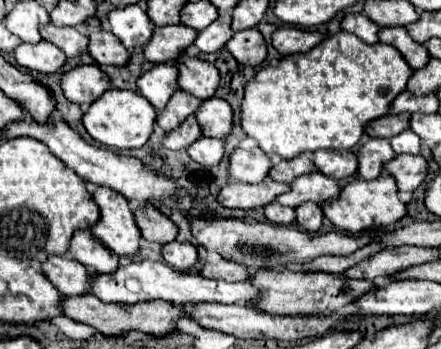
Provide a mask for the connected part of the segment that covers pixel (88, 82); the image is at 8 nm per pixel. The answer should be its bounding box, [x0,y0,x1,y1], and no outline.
[61,65,109,105]

